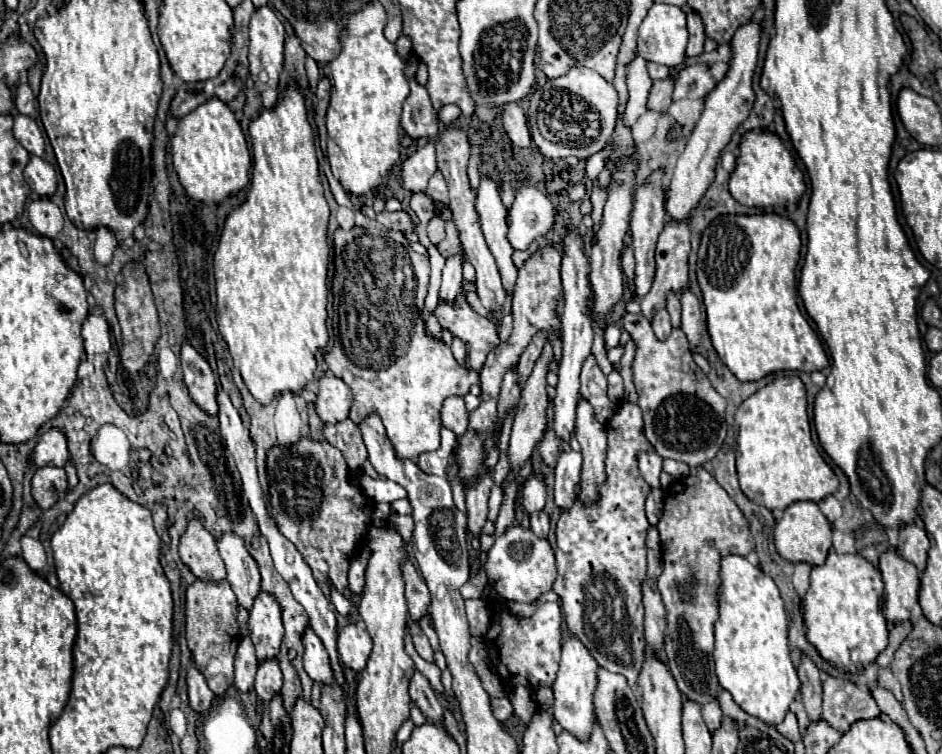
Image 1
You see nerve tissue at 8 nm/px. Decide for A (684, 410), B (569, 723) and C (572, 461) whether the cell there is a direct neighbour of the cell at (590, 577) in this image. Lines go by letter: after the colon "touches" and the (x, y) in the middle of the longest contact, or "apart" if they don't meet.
A: touches (643, 427)
B: touches (586, 647)
C: touches (570, 506)

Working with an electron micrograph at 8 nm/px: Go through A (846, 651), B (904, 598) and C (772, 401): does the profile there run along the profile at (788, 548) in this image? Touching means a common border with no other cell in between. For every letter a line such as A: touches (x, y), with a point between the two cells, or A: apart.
A: touches (824, 560)
B: apart
C: touches (799, 501)

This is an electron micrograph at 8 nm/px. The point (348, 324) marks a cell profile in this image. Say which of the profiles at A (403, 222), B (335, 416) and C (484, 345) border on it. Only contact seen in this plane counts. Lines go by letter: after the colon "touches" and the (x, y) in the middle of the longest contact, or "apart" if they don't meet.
A: touches (390, 228)
B: touches (348, 387)
C: touches (472, 368)

